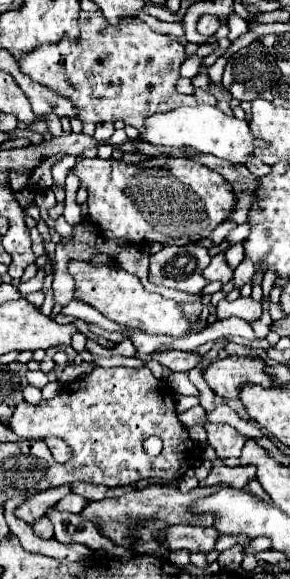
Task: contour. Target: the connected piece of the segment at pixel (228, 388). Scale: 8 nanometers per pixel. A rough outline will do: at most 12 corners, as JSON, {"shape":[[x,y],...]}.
{"shape":[[228,356],[204,370],[220,398],[238,398],[244,382],[272,386],[264,362]]}

